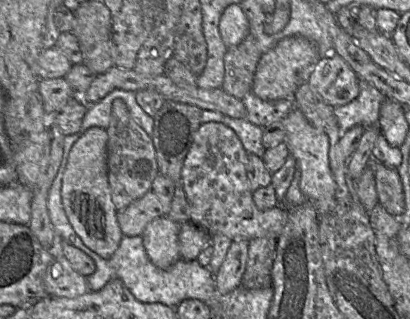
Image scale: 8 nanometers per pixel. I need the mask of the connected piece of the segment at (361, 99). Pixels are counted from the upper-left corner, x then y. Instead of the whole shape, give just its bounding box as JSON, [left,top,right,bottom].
[334,78,386,137]

